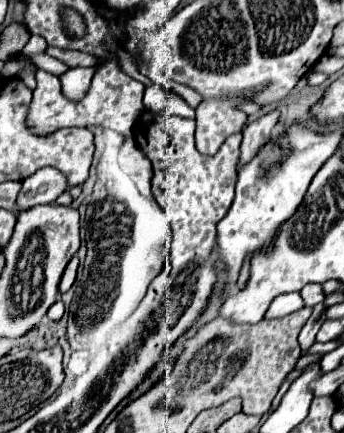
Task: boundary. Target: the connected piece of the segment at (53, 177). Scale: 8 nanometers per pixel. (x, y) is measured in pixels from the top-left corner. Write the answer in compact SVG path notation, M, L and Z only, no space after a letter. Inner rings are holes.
M42 168L26 182L22 182L20 198L18 198L18 210L30 210L30 206L40 206L40 204L50 204L54 202L62 192L68 190L66 178L62 172L56 168Z

